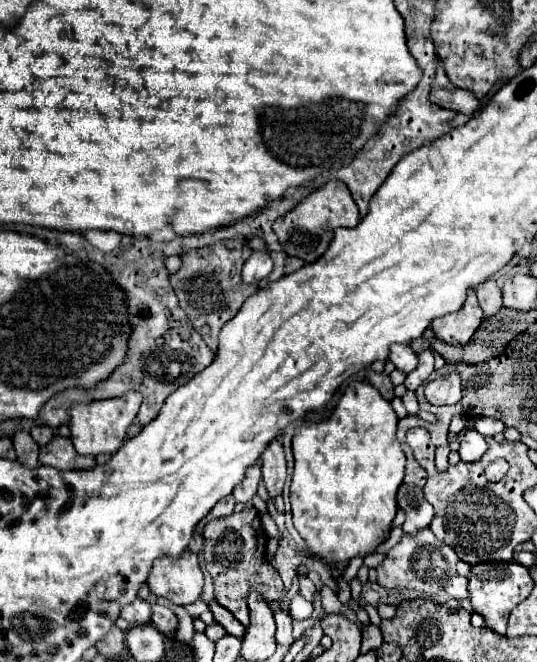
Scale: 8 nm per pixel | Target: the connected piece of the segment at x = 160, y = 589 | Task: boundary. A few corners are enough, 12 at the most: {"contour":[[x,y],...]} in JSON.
{"contour":[[198,556],[158,558],[150,592],[176,606],[200,600]]}

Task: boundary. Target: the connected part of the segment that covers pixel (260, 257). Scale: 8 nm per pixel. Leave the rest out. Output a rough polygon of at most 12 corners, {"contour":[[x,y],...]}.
{"contour":[[254,252],[242,268],[242,280],[252,284],[268,278],[272,258]]}

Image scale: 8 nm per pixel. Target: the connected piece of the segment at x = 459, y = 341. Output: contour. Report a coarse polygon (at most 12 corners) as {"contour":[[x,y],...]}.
{"contour":[[474,290],[462,310],[436,318],[438,340],[464,346],[484,314]]}

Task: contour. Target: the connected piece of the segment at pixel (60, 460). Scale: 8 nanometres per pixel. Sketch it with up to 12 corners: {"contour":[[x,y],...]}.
{"contour":[[56,436],[40,448],[40,464],[56,470],[90,470],[70,438]]}

